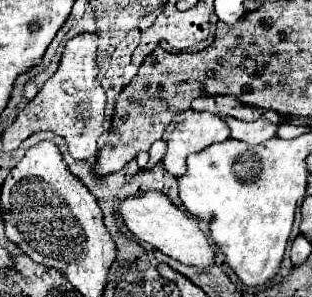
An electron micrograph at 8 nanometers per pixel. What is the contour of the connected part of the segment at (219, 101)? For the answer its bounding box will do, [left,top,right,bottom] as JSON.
[191,95,281,123]

